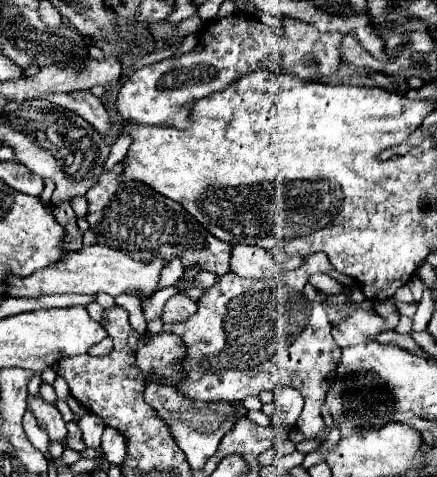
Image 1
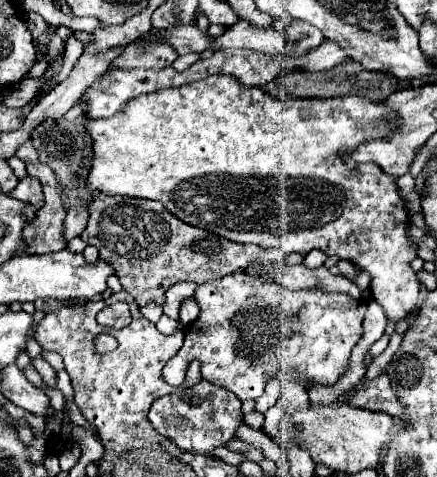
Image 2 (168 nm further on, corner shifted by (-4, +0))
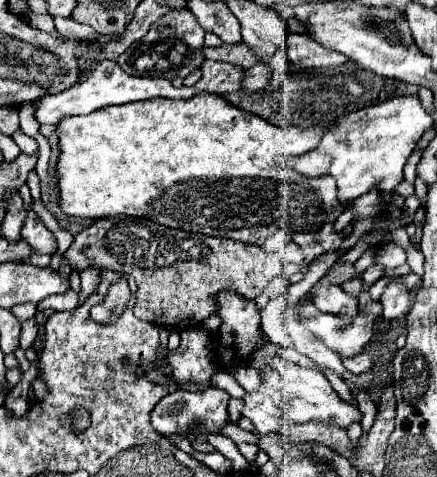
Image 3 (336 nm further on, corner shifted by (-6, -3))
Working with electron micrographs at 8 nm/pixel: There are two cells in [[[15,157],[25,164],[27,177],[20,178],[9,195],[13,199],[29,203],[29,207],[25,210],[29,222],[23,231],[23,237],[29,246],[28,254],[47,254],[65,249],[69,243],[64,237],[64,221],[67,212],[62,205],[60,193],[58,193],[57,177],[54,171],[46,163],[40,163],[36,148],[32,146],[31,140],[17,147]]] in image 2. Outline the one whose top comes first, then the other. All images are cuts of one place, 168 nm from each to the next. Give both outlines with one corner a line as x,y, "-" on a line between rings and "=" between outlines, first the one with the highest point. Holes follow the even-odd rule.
31,140
17,147
15,157
18,157
25,164
27,176
40,180
45,198
43,207
38,209
33,221
28,222
23,231
23,237
27,240
29,246
28,254
47,254
65,249
69,243
64,237
64,221
66,220
67,212
64,205
62,205
60,193
58,193
57,177
54,171
46,163
40,163
36,148
32,146
=
30,176
20,178
9,195
13,199
29,203
29,207
25,210
29,222
33,221
38,209
42,208
45,203
42,183
38,178
31,178

